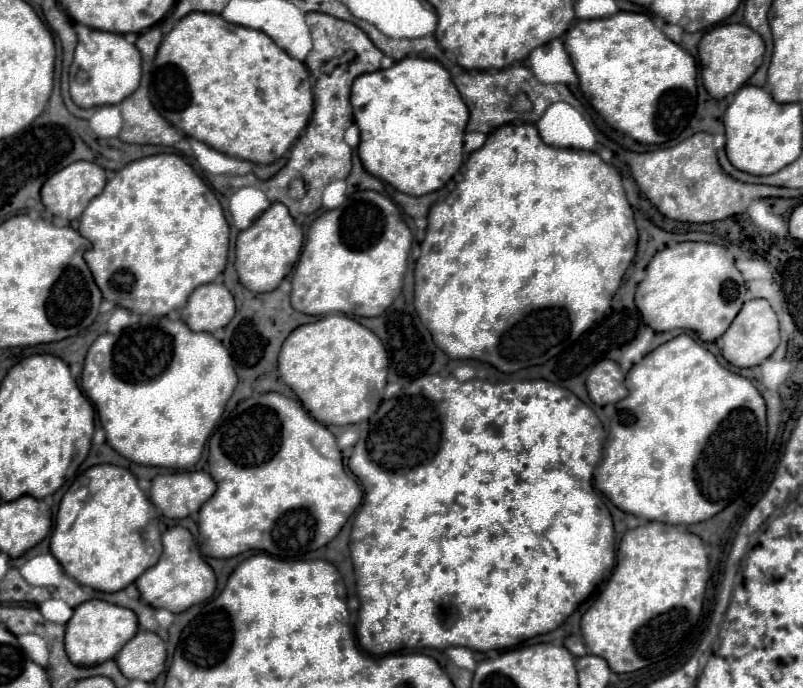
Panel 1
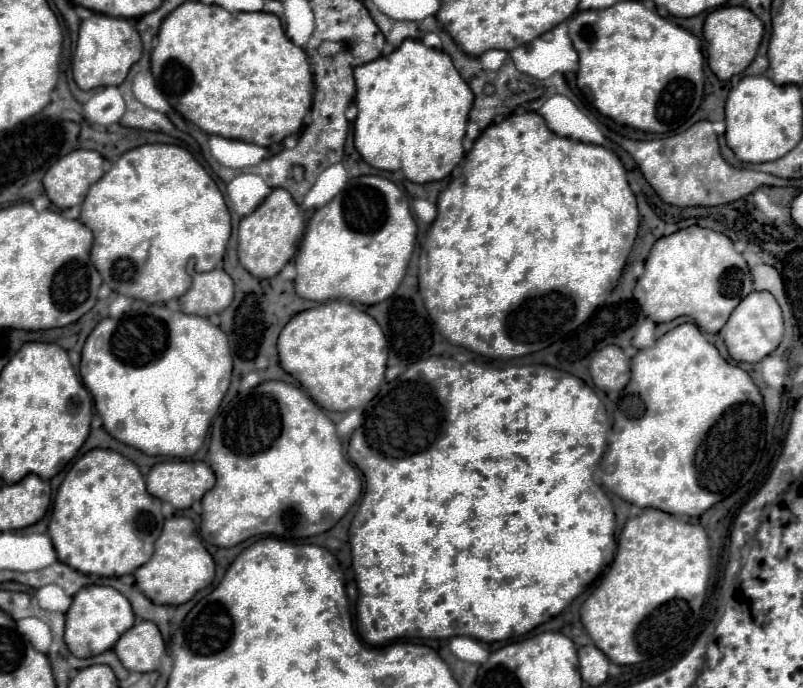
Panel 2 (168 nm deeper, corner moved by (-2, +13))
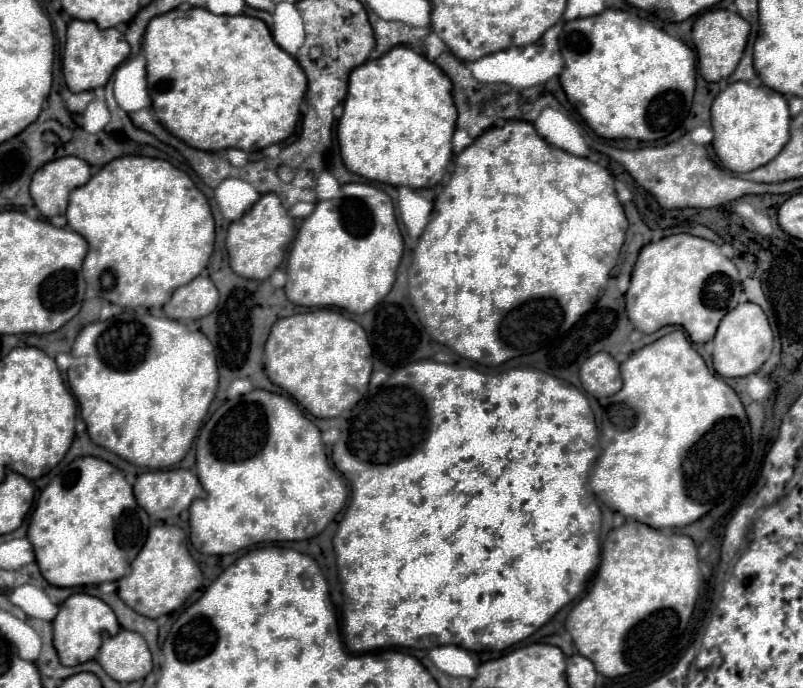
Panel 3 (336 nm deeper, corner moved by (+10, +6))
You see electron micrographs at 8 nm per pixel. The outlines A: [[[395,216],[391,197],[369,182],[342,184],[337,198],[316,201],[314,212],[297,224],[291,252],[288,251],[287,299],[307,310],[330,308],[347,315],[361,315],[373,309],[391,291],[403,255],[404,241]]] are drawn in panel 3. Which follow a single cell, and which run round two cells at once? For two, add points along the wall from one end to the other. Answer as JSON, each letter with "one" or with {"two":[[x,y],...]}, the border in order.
{"A":"one"}

